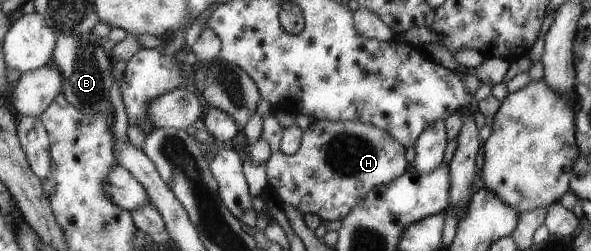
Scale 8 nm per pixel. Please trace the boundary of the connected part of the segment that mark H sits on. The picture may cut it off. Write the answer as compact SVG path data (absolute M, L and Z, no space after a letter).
M273 113L262 119L262 130L260 137L270 147L270 156L264 163L266 169L266 180L273 187L277 201L281 206L292 205L302 215L314 213L323 222L342 220L354 205L359 204L371 188L383 184L389 184L395 180L397 175L402 175L407 169L405 157L403 157L403 145L395 141L387 130L379 129L376 125L367 125L367 122L357 120L311 120L308 127L302 131L300 145L292 155L285 155L279 150L279 140L282 127L273 117Z

